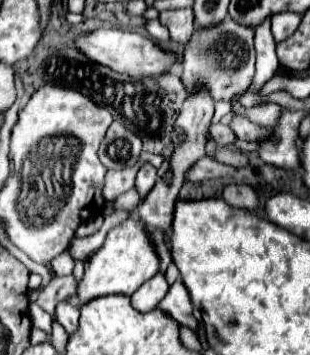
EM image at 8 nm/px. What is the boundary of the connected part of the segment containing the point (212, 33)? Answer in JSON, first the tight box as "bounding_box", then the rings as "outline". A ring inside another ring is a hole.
{"bounding_box":[182,18,256,100],"outline":[[[226,18],[226,22],[220,22],[218,26],[210,26],[210,30],[198,30],[194,28],[194,34],[190,36],[190,42],[184,48],[182,54],[182,84],[188,88],[188,94],[194,90],[210,90],[214,100],[232,100],[234,96],[240,96],[252,82],[254,76],[254,64],[256,64],[256,52],[254,52],[254,30],[238,26],[232,18]]]}

